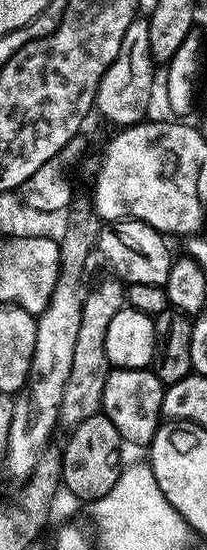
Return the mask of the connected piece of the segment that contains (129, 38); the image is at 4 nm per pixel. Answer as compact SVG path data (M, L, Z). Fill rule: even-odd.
M138 17L131 21L131 26L127 28L127 33L123 36L123 41L119 45L119 57L111 61L107 73L99 81L97 90L97 102L95 104L96 114L101 114L109 123L114 123L114 128L124 129L133 126L134 123L140 123L146 118L149 111L149 102L153 99L153 70L155 64L151 55L151 41L147 38L147 29L149 28L148 18Z

